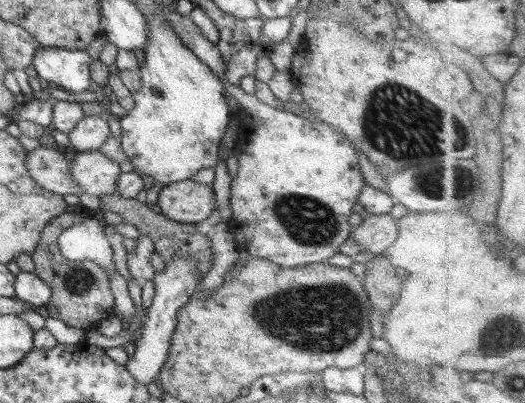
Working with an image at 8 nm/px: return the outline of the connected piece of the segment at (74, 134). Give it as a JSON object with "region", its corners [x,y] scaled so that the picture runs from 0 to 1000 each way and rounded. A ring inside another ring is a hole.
{"region":[[[173,270],[128,333],[133,362],[124,375],[175,377],[190,372],[211,335],[211,323],[202,285]]]}

